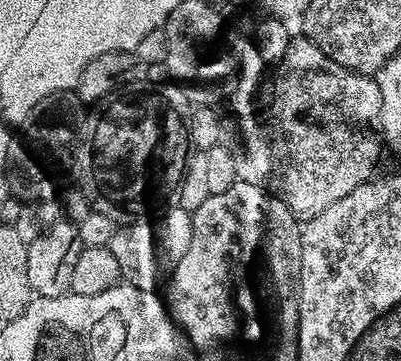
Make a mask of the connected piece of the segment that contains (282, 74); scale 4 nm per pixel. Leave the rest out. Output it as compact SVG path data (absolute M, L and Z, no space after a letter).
M296 36L289 43L289 51L280 59L275 73L275 94L267 110L254 115L243 115L225 129L225 144L233 155L233 167L237 167L239 180L253 183L266 193L285 203L287 210L300 222L306 223L325 207L345 199L364 181L372 180L375 164L379 161L381 133L377 128L381 115L381 91L374 76L355 73L341 67L321 47L305 36Z

